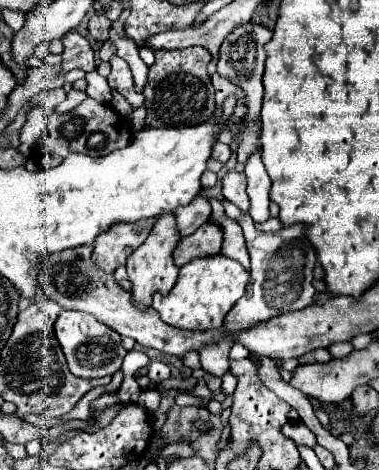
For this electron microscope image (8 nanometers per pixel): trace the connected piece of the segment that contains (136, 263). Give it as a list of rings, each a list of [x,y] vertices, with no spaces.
[[[162,213],[156,215],[156,223],[150,229],[150,235],[146,237],[146,241],[128,257],[126,261],[126,271],[128,271],[128,279],[132,281],[132,295],[134,295],[134,303],[138,307],[150,307],[152,305],[152,295],[156,291],[160,293],[168,293],[172,289],[172,285],[178,279],[178,267],[174,265],[172,253],[174,247],[180,241],[180,231],[176,227],[176,219],[172,213]]]

